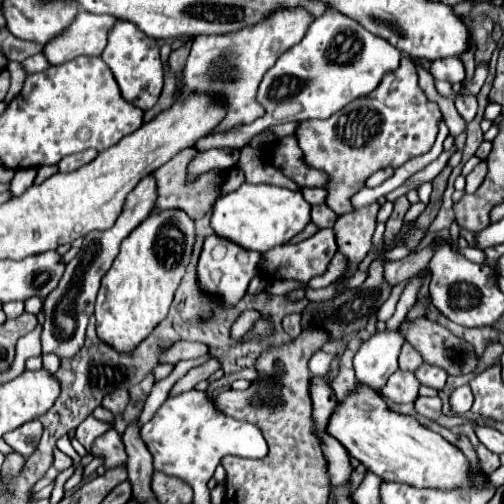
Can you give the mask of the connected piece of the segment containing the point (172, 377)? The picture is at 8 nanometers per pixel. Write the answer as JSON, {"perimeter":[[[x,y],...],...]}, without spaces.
{"perimeter":[[[206,353],[204,357],[200,357],[200,359],[190,359],[190,361],[180,361],[176,367],[174,367],[174,371],[166,377],[166,379],[162,379],[160,383],[156,383],[154,387],[152,387],[152,391],[150,391],[150,395],[148,395],[148,399],[146,399],[146,403],[144,403],[144,409],[142,409],[142,415],[138,418],[138,425],[140,427],[158,411],[158,407],[166,401],[166,397],[168,397],[168,391],[172,389],[172,385],[188,371],[188,369],[192,369],[192,367],[198,367],[198,365],[202,365],[202,363],[206,363],[208,359],[210,359],[212,355],[210,353]]]}

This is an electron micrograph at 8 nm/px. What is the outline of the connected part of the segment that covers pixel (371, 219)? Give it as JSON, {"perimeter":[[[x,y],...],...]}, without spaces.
{"perimeter":[[[378,203],[360,207],[354,213],[338,217],[338,221],[334,225],[338,251],[344,253],[350,261],[350,269],[346,271],[346,275],[352,275],[356,271],[358,263],[374,249],[372,235],[374,235],[374,227],[376,227],[378,209],[380,209]]]}

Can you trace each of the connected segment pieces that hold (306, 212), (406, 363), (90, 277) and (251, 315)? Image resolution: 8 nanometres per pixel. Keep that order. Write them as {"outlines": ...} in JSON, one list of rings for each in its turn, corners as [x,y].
{"outlines":[[[[242,183],[236,191],[214,203],[212,229],[234,243],[240,243],[246,249],[266,253],[276,245],[288,243],[310,223],[310,203],[298,191],[290,191],[274,185],[252,185]]],[[[406,343],[400,351],[400,369],[402,371],[416,371],[422,363],[424,363],[422,355],[410,343]]],[[[146,175],[134,191],[128,195],[124,203],[124,211],[116,219],[116,223],[106,231],[90,231],[84,237],[82,249],[76,259],[66,265],[64,277],[60,279],[58,287],[44,299],[44,331],[42,331],[42,353],[54,353],[60,359],[72,359],[78,355],[80,347],[84,347],[84,333],[90,315],[94,313],[94,299],[100,289],[100,279],[110,269],[114,257],[118,255],[120,243],[138,227],[152,211],[156,201],[156,185],[152,175]]],[[[254,309],[244,311],[244,313],[236,319],[236,323],[232,325],[232,337],[234,337],[234,339],[240,339],[242,335],[246,335],[246,333],[252,329],[252,325],[256,323],[258,317],[260,317],[260,315],[258,315],[258,311],[254,311]]]]}

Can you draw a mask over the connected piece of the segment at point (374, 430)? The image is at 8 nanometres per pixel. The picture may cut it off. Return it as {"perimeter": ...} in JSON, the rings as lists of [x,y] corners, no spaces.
{"perimeter":[[[356,383],[356,389],[346,395],[342,401],[338,401],[336,411],[332,411],[332,417],[328,421],[326,433],[338,439],[346,449],[348,455],[358,459],[368,471],[376,473],[384,481],[398,481],[412,487],[432,487],[432,489],[454,489],[468,485],[468,459],[442,435],[422,427],[414,417],[400,415],[388,409],[386,401],[380,397],[378,391],[372,391],[364,387],[362,383]]]}

